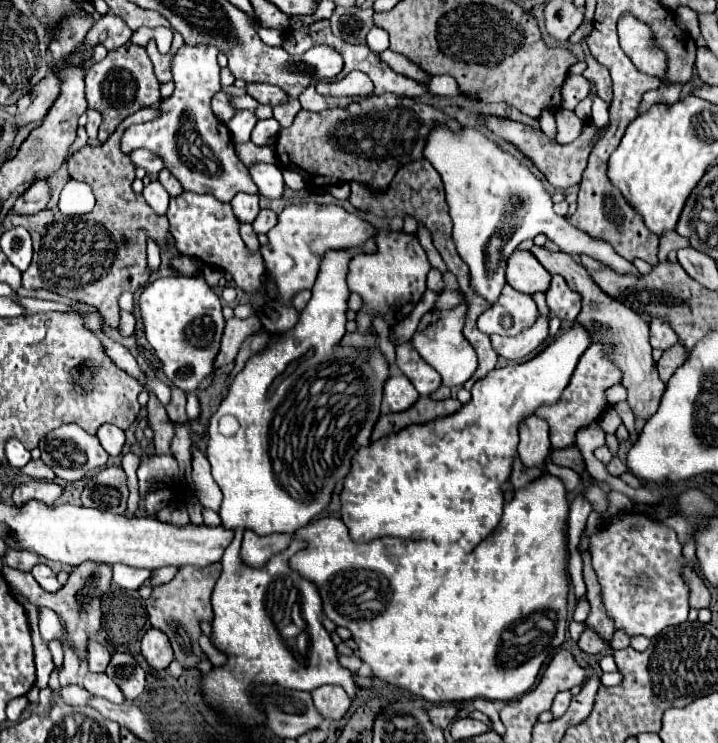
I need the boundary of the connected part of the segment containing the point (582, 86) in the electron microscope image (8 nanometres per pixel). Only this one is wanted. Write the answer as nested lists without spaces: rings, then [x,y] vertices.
[[[568,75],[561,88],[561,108],[575,110],[575,106],[587,97],[589,90],[589,81],[582,75]]]

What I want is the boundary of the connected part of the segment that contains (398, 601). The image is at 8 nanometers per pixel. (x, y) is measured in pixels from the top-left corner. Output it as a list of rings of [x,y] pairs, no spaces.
[[[541,476],[537,482],[531,482],[531,486],[517,490],[513,500],[505,504],[505,514],[499,522],[499,526],[477,546],[477,552],[471,554],[471,560],[465,560],[465,564],[459,564],[453,570],[441,570],[441,568],[429,568],[427,560],[429,556],[415,554],[415,564],[413,564],[413,550],[421,550],[419,540],[399,540],[399,538],[377,538],[373,542],[365,544],[355,544],[349,534],[347,526],[343,524],[341,518],[319,518],[311,522],[309,526],[303,526],[295,530],[293,534],[269,534],[269,536],[257,536],[251,530],[243,532],[243,544],[241,544],[241,560],[243,564],[251,568],[263,568],[267,560],[279,552],[283,552],[293,538],[303,540],[307,546],[299,550],[295,556],[289,558],[291,570],[299,572],[301,578],[313,582],[319,590],[319,596],[323,600],[323,614],[333,620],[337,626],[345,626],[351,630],[355,644],[359,646],[359,658],[371,668],[373,676],[385,680],[387,684],[399,686],[405,692],[411,692],[415,696],[421,696],[425,702],[431,704],[461,704],[467,700],[475,698],[487,698],[487,700],[501,700],[509,702],[525,692],[529,692],[537,680],[537,674],[541,670],[541,664],[563,644],[565,634],[567,634],[567,576],[565,576],[565,522],[567,522],[567,498],[565,498],[565,486],[561,484],[559,478],[555,476]]]

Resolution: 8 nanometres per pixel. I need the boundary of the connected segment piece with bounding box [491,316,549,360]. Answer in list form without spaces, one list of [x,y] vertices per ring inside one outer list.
[[[539,316],[537,322],[531,328],[523,330],[521,334],[517,334],[513,338],[493,334],[491,336],[493,350],[499,356],[507,358],[507,360],[521,360],[521,358],[529,356],[533,350],[537,350],[545,342],[545,338],[547,338],[547,322],[549,322],[549,318]]]

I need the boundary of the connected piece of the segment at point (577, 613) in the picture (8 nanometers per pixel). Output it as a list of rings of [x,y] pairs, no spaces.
[[[581,596],[575,604],[575,610],[573,610],[573,620],[577,622],[585,622],[587,620],[587,614],[589,614],[589,606],[587,606],[587,596]]]

